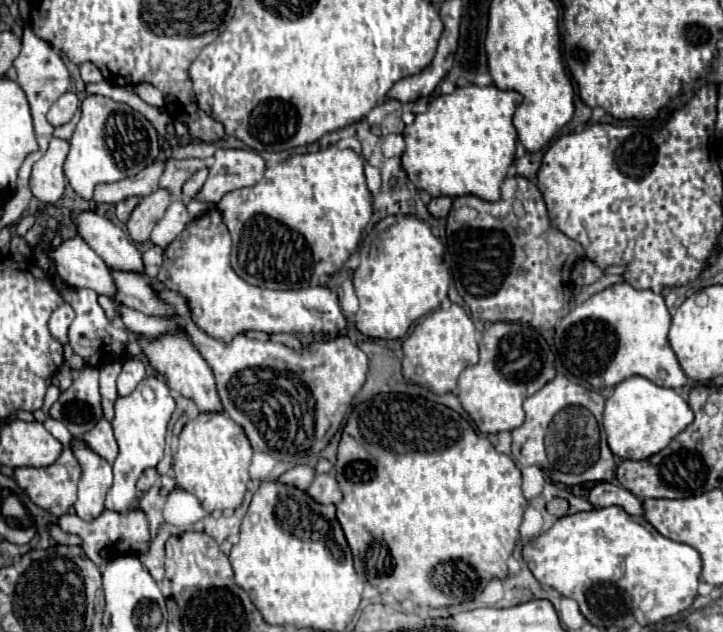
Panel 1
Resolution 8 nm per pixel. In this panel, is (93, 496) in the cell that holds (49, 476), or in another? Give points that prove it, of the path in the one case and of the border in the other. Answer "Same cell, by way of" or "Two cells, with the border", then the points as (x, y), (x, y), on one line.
Two cells, with the border (70, 448), (81, 467), (81, 477), (78, 481), (77, 499), (74, 506)

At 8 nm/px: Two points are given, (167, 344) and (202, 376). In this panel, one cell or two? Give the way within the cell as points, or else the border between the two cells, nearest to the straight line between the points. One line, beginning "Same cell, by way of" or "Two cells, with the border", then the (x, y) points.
Same cell, by way of (204, 373)

